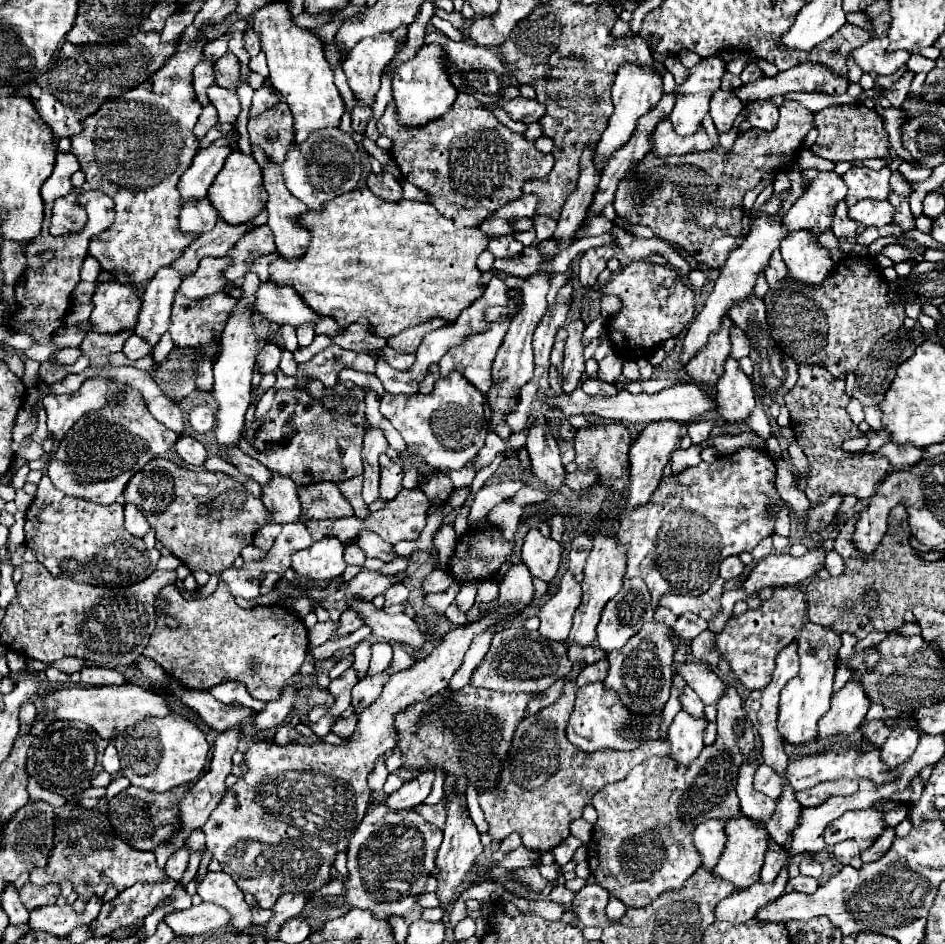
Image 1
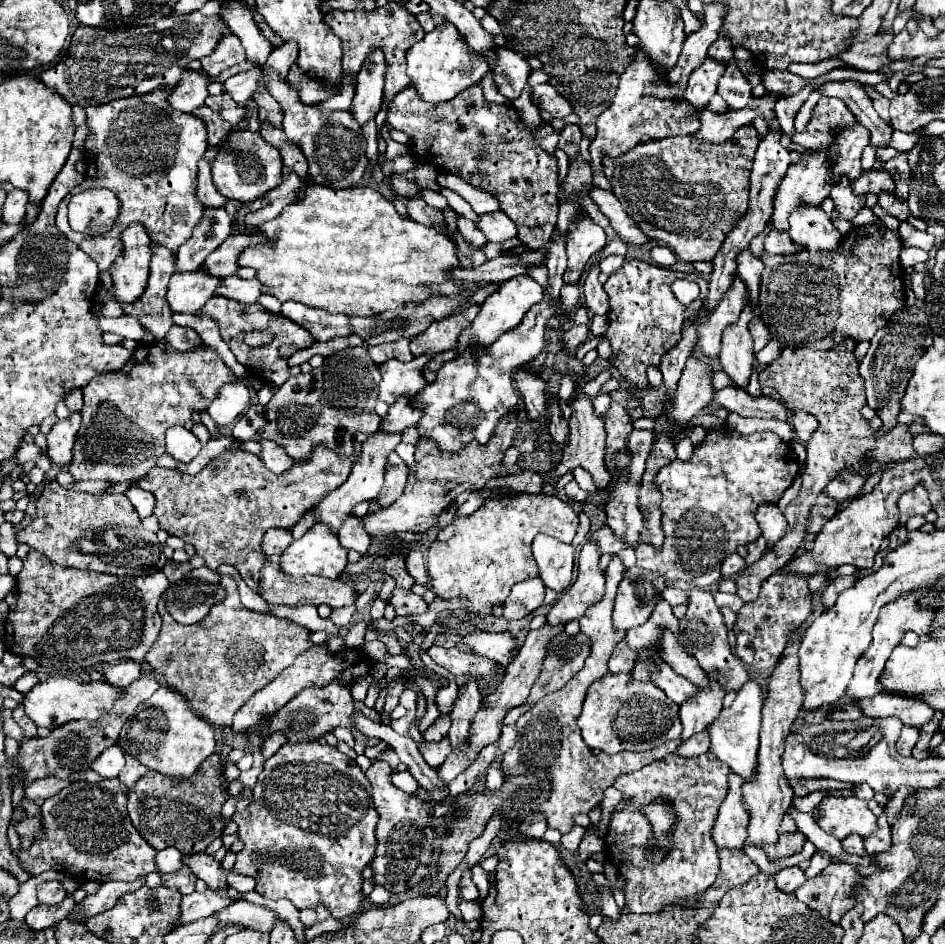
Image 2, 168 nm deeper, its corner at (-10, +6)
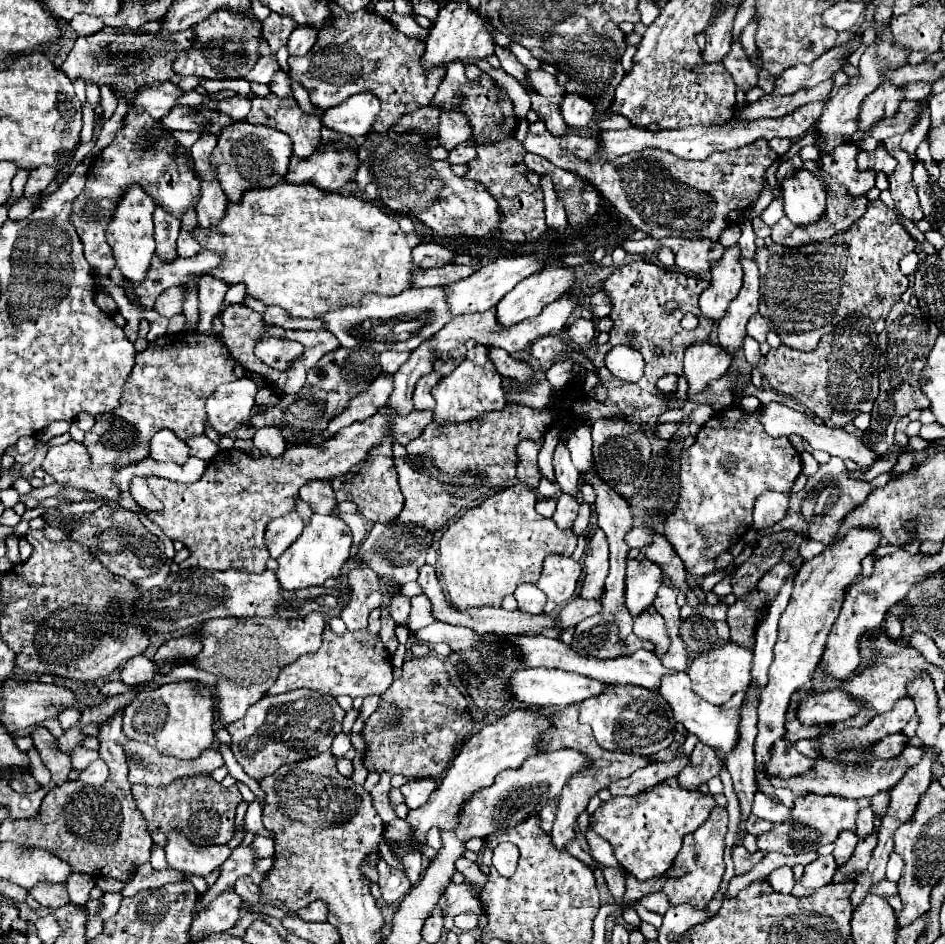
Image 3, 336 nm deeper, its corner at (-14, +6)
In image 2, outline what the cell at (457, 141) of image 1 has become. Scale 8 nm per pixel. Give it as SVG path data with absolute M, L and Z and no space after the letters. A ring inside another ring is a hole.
M479 84L469 86L459 94L459 98L453 98L451 102L439 102L429 104L421 100L419 92L409 86L407 90L399 92L387 110L387 122L395 128L405 132L411 138L411 148L417 156L417 160L425 160L435 164L437 168L443 168L443 172L451 172L465 182L479 186L481 190L493 194L501 206L501 210L515 222L517 226L517 238L531 246L531 248L543 248L553 233L557 224L559 206L557 206L557 158L549 156L535 140L529 138L529 132L537 132L539 138L553 132L549 124L541 124L537 128L527 126L517 110L511 104L491 104L483 100L483 90Z

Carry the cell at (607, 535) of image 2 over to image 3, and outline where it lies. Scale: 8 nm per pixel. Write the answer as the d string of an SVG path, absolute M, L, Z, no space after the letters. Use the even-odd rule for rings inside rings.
M639 524L639 526L633 526L633 530L629 530L629 532L627 532L627 538L625 538L625 540L629 542L627 546L629 546L629 548L645 546L647 540L649 540L647 534L649 534L649 530L647 530L645 526L641 526L641 524Z

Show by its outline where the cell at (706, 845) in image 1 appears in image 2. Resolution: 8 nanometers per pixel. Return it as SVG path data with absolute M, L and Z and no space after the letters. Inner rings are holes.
M735 772L729 774L729 790L727 798L721 804L719 818L715 822L713 840L717 848L729 848L729 850L741 850L745 838L747 838L747 808L743 806L743 778Z

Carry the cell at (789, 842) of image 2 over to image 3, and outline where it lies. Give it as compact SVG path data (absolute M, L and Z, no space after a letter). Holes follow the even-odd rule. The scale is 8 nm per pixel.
M809 794L805 798L799 798L793 808L791 820L783 824L775 824L775 828L763 836L757 838L759 850L775 850L785 856L789 854L799 854L799 852L811 852L817 850L823 844L835 842L835 838L843 830L853 830L855 832L855 822L857 822L859 806L857 800L847 800L839 796L821 796L821 794Z

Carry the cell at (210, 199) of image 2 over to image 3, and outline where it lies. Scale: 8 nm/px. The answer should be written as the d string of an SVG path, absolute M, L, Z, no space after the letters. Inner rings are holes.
M203 134L193 146L191 146L191 156L195 160L195 170L201 174L203 180L207 182L213 182L217 180L213 176L213 166L211 166L211 154L215 150L215 142L217 142L217 136L213 134Z

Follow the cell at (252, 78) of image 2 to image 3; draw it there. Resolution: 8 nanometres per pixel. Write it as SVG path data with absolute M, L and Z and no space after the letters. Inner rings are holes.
M271 54L271 56L261 56L261 58L257 60L257 64L253 66L253 70L245 76L245 80L247 80L247 82L257 82L257 84L269 84L277 68L279 68L279 62L277 62L275 54Z

